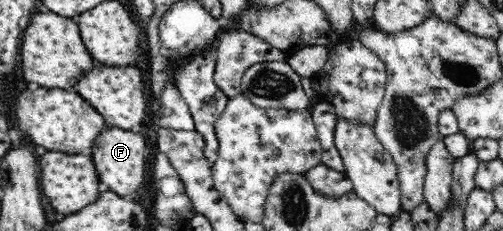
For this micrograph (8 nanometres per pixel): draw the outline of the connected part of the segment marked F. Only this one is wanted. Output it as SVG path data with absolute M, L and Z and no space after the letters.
M105 127L93 142L89 154L96 164L102 188L115 191L117 195L124 197L131 197L141 189L145 181L147 155L149 155L147 143L141 134L123 130L121 127Z

